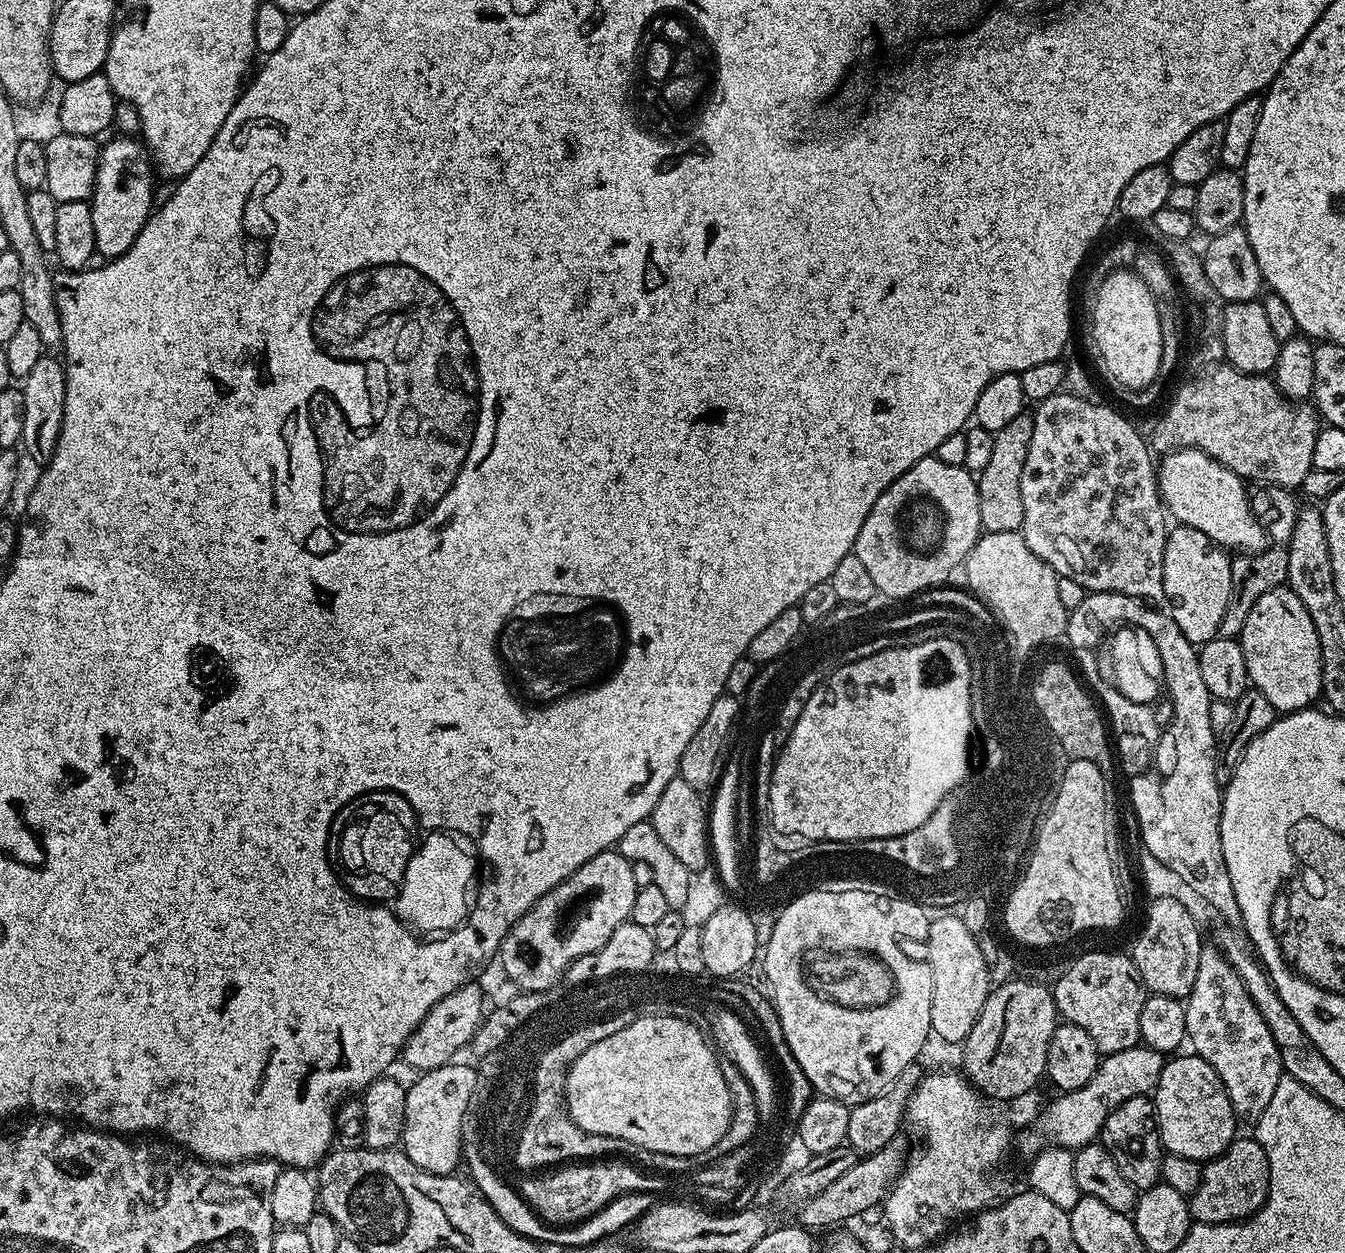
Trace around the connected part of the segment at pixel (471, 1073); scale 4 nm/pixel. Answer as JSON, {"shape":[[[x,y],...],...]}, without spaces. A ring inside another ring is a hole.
{"shape":[[[453,1062],[420,1074],[406,1089],[406,1112],[402,1151],[422,1170],[439,1176],[451,1176],[462,1164],[462,1122],[468,1094],[477,1078],[477,1069]]]}

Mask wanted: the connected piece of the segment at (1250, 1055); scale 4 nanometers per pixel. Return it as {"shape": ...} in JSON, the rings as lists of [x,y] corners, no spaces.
{"shape":[[[1201,947],[1198,958],[1198,978],[1194,982],[1194,990],[1186,997],[1184,1009],[1186,1010],[1186,1030],[1188,1031],[1187,1043],[1189,1045],[1192,1043],[1191,1051],[1195,1055],[1201,1056],[1207,1064],[1214,1066],[1218,1078],[1230,1098],[1230,1106],[1234,1110],[1237,1121],[1254,1122],[1258,1118],[1262,1118],[1282,1075],[1278,1046],[1274,1046],[1274,1034],[1270,1034],[1270,1028],[1266,1026],[1262,1014],[1258,1014],[1258,1006],[1254,1006],[1250,994],[1246,994],[1242,978],[1238,978],[1234,966],[1219,947]]]}

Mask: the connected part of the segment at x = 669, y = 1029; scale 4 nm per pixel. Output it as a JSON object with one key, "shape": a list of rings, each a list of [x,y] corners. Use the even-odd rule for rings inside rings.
{"shape":[[[651,1014],[638,1017],[636,1021],[631,1022],[630,1026],[625,1026],[622,1030],[602,1038],[602,1042],[594,1042],[594,1046],[590,1046],[590,1050],[583,1052],[570,1066],[568,1077],[564,1083],[564,1103],[568,1106],[568,1113],[572,1121],[590,1134],[622,1138],[633,1144],[636,1149],[645,1148],[651,1152],[674,1154],[675,1156],[697,1156],[710,1150],[714,1146],[714,1142],[718,1142],[718,1138],[722,1138],[722,1134],[726,1134],[726,1130],[730,1126],[732,1095],[720,1069],[717,1049],[710,1043],[709,1037],[700,1031],[702,1031],[701,1025],[692,1024],[691,1021],[684,1020],[682,1017]]]}

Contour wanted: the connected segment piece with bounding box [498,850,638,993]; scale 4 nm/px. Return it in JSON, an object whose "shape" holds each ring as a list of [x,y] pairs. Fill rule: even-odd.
{"shape":[[[619,851],[599,852],[590,862],[583,864],[570,878],[566,878],[554,890],[542,894],[538,902],[518,922],[512,924],[511,930],[500,943],[498,961],[504,972],[517,984],[521,993],[545,992],[545,982],[557,981],[567,973],[568,967],[578,958],[586,954],[594,954],[594,950],[602,950],[610,939],[610,934],[618,930],[618,926],[629,923],[634,906],[634,898],[638,887],[637,869],[632,861],[621,856]]]}

